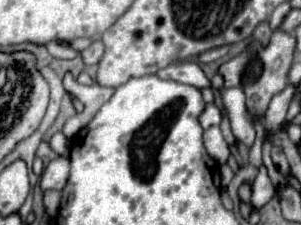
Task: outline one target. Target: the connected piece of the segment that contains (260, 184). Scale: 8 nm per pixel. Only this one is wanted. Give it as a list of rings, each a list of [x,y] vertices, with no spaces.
[[[260,167],[260,173],[258,177],[254,179],[254,185],[252,185],[252,197],[250,197],[250,203],[254,207],[264,207],[272,197],[276,195],[276,189],[272,187],[268,175],[266,175],[266,169]]]

